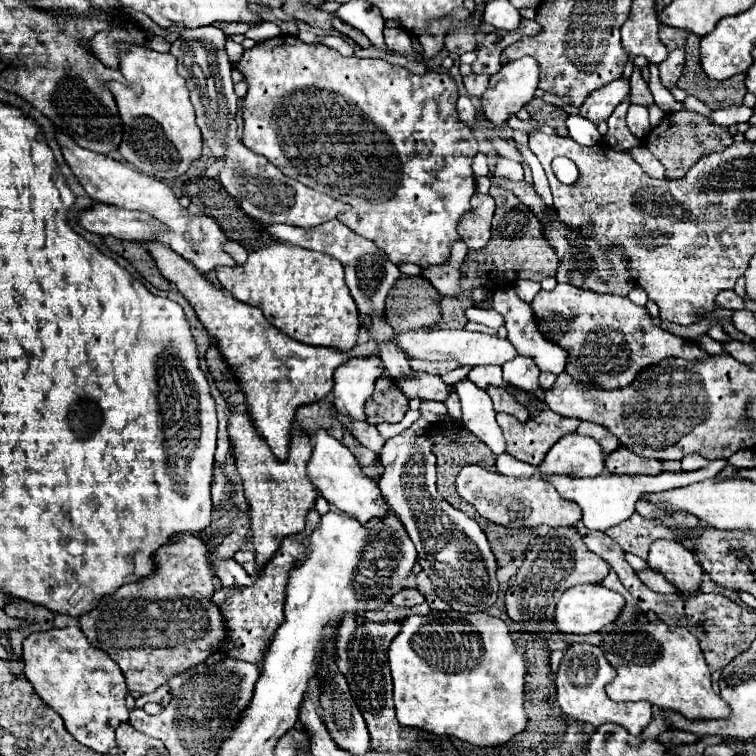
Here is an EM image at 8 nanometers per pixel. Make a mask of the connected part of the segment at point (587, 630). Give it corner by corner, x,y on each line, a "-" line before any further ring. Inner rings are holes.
579,584
569,588
557,604
555,612
555,624
559,632
563,634
591,634
591,632
601,632
605,624
611,624
619,618
621,610
625,606
625,598
601,584

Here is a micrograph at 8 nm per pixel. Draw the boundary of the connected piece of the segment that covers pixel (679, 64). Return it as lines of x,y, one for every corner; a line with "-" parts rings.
679,48
679,50
673,50
663,64
659,64
659,78
667,90
671,90
677,84
683,72
683,60
685,60
685,52

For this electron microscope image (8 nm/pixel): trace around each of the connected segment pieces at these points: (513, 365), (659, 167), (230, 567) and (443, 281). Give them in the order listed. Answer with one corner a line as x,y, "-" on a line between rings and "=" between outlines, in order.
517,356
515,360
503,364
503,378
511,386
517,386
529,394
535,394
539,400
545,400
545,392
539,386
539,368
531,358
=
641,144
637,148
631,148
629,150
631,158
643,168
645,174
649,174
651,178
665,178
665,172
663,172
663,164
659,164
659,160
=
217,560
215,572
217,572
223,588
245,588
245,586
253,584
251,576
235,560
=
457,240
451,244
451,256
447,258
447,262
439,264
439,266
429,266
421,270
421,276
431,280
433,288
437,288
439,294
447,294
447,296
459,296
459,284
461,284
461,276
459,276
459,268
465,260
467,254
467,246

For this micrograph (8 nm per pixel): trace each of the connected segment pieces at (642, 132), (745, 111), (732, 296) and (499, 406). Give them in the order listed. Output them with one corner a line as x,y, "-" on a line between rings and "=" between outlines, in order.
631,104
627,110
627,128
631,130
633,136
637,136
639,140
645,140
651,132
651,124
649,124
649,112
647,107
=
729,106
729,108
723,108
723,110
715,110
711,120
719,126
735,126
735,124
741,124
741,122
749,122
749,118
753,116
753,110
747,108
747,106
=
733,290
719,292
715,302
719,304
717,308
727,308
727,310
741,310
741,308
745,308
745,302
743,302
743,300
733,292
=
489,388
487,394
493,400
493,410
495,412
505,412
505,414
517,418
519,422
527,422
527,416
529,416
527,410
519,402
515,402
513,396
505,388

